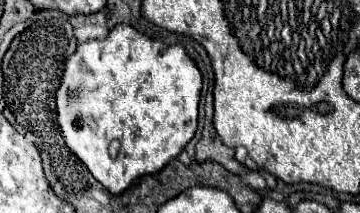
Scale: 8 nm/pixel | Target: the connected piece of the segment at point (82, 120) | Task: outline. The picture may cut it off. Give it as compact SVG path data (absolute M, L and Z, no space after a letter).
M115 25L109 35L105 39L93 39L93 41L85 41L79 43L79 47L75 49L75 53L65 61L65 69L63 69L63 77L61 83L55 91L55 111L57 111L57 125L63 137L63 143L67 145L67 149L77 155L77 159L91 171L91 175L113 195L123 193L137 177L141 175L149 175L149 173L157 173L159 169L163 169L171 159L175 159L185 145L193 139L195 131L197 131L197 107L199 107L199 97L201 97L201 73L195 67L195 63L191 61L191 57L185 53L185 49L181 45L165 45L163 41L155 41L145 37L143 33L139 33L137 29L133 29L131 25Z

